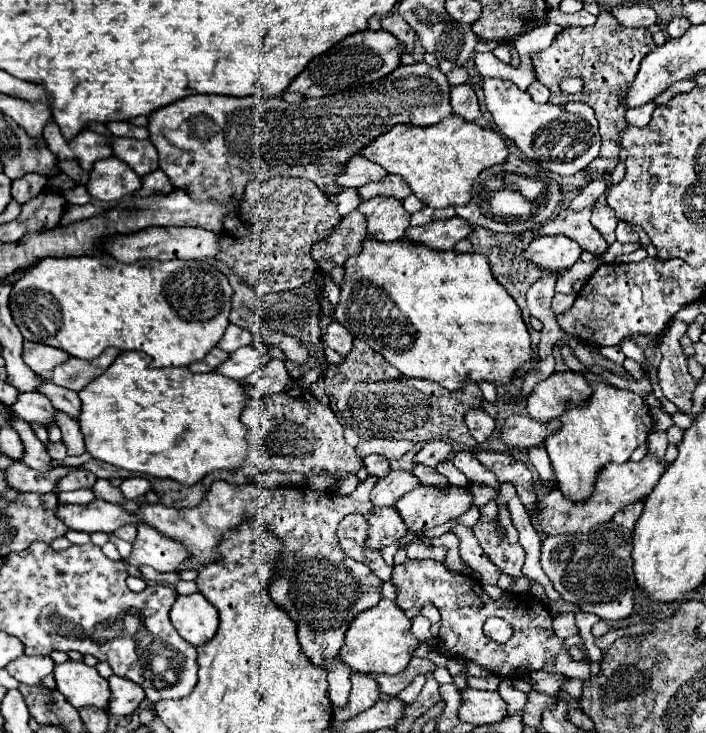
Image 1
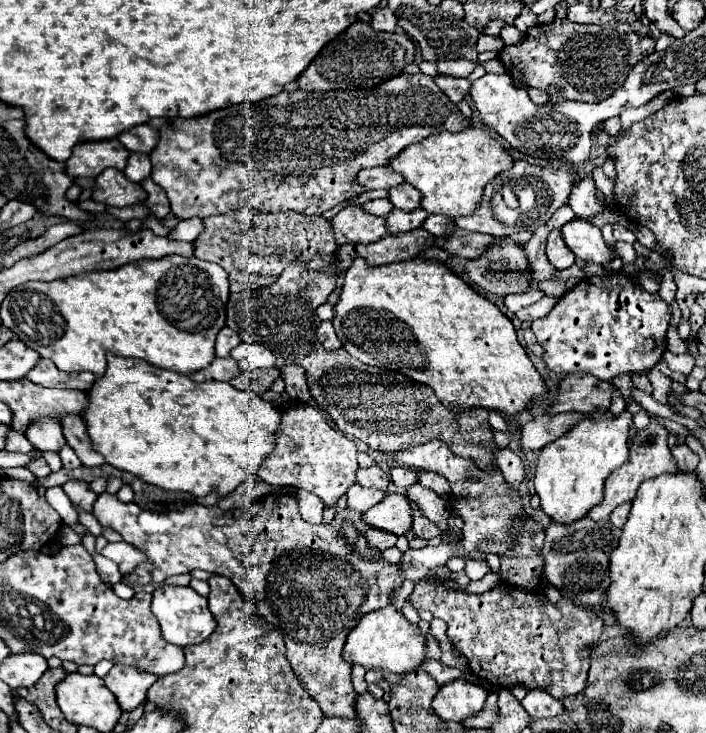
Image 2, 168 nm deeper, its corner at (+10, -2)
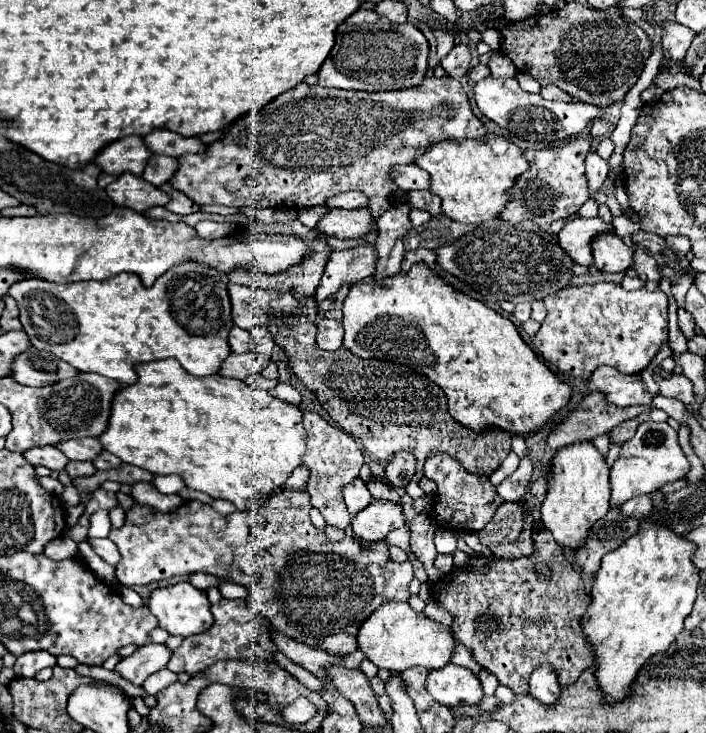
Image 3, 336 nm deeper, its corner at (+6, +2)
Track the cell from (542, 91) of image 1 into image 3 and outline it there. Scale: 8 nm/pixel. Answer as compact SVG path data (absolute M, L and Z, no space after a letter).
M544 86L542 90L540 90L540 94L546 98L546 100L574 100L574 98L568 98L560 88L556 88L556 86Z

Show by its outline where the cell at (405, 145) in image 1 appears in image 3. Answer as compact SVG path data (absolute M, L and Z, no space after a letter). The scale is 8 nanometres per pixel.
M492 132L482 138L442 140L432 144L414 164L430 174L430 192L440 196L442 214L462 224L482 224L502 212L508 202L508 188L528 170L522 150Z

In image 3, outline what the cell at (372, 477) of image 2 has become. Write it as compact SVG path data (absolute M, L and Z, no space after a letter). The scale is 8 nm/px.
M372 476L368 482L368 490L372 494L372 498L384 498L384 500L394 500L394 502L400 502L400 494L394 486L390 486L386 480L378 478L378 476Z

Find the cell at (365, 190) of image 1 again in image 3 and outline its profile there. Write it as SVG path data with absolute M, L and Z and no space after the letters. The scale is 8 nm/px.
M412 190L406 194L406 200L408 200L410 208L426 210L432 216L440 214L440 198L436 194L432 194L430 190Z

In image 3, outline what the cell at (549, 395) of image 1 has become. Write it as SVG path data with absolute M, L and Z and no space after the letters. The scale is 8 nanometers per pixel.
M600 366L588 378L588 388L592 392L602 392L608 404L614 406L634 406L650 404L652 396L646 394L640 376L626 376L610 366Z

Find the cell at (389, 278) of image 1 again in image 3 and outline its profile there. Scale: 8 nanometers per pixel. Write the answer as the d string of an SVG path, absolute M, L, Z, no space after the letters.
M424 262L414 264L406 274L388 276L382 280L370 276L352 284L344 300L342 324L344 346L352 354L360 358L398 358L398 364L406 364L412 370L428 376L444 390L450 416L472 430L498 426L516 434L536 432L546 426L554 412L568 404L572 394L570 386L560 382L556 374L526 346L516 326L508 318L452 288Z

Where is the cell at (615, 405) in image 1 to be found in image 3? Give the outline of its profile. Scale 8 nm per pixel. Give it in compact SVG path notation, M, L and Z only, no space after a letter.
M580 440L556 450L550 466L548 492L540 506L542 524L560 546L578 548L584 544L590 526L610 510L610 468L592 440Z

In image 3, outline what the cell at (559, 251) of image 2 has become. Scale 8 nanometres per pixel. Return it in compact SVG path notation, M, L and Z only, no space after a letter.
M578 218L564 224L558 234L558 244L576 264L590 266L594 262L590 240L602 232L614 232L614 226L604 224L600 218Z

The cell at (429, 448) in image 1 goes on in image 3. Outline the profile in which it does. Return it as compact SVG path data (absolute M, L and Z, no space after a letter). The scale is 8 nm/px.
M396 454L386 466L386 478L392 486L404 488L412 480L414 468L416 468L416 460L410 454Z

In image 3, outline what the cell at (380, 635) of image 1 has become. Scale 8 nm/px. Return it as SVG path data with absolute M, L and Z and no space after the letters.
M402 602L382 604L358 630L358 648L366 654L366 658L372 660L378 668L388 668L394 672L402 672L412 666L424 666L428 670L442 668L450 660L454 644L456 640L450 628L414 612L408 604Z

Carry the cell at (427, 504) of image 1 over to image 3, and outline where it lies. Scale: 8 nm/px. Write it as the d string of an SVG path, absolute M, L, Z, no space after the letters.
M374 500L366 510L358 512L358 516L352 518L354 536L366 542L382 540L388 536L388 532L404 524L406 518L402 512L402 504L392 500Z

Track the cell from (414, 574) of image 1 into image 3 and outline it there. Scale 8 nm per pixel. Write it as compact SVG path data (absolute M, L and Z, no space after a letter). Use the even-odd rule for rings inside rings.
M542 522L534 524L532 534L538 550L530 558L520 560L494 560L488 572L466 572L458 570L456 576L440 580L432 586L432 596L454 616L452 634L458 642L468 646L474 660L492 672L500 684L514 690L514 694L528 694L528 678L536 666L550 664L556 670L560 688L566 688L578 680L578 676L594 662L594 648L588 644L582 630L582 616L590 606L590 594L584 590L582 576L566 560L562 546L554 542ZM544 564L550 568L550 576L536 574L536 566Z

